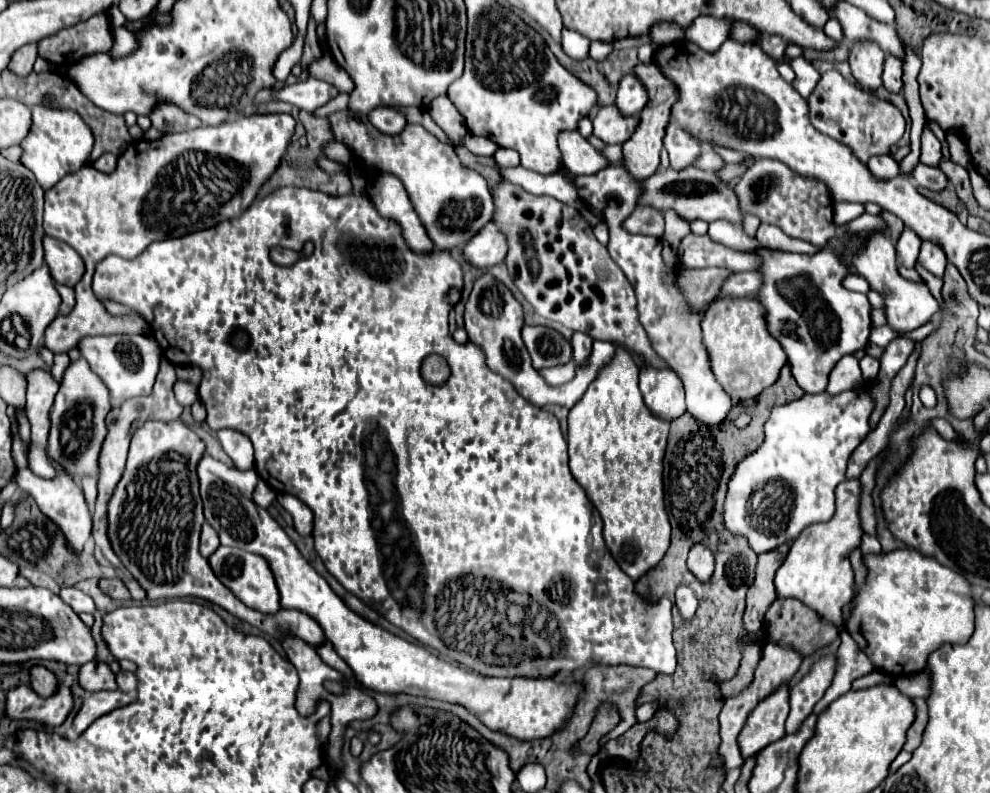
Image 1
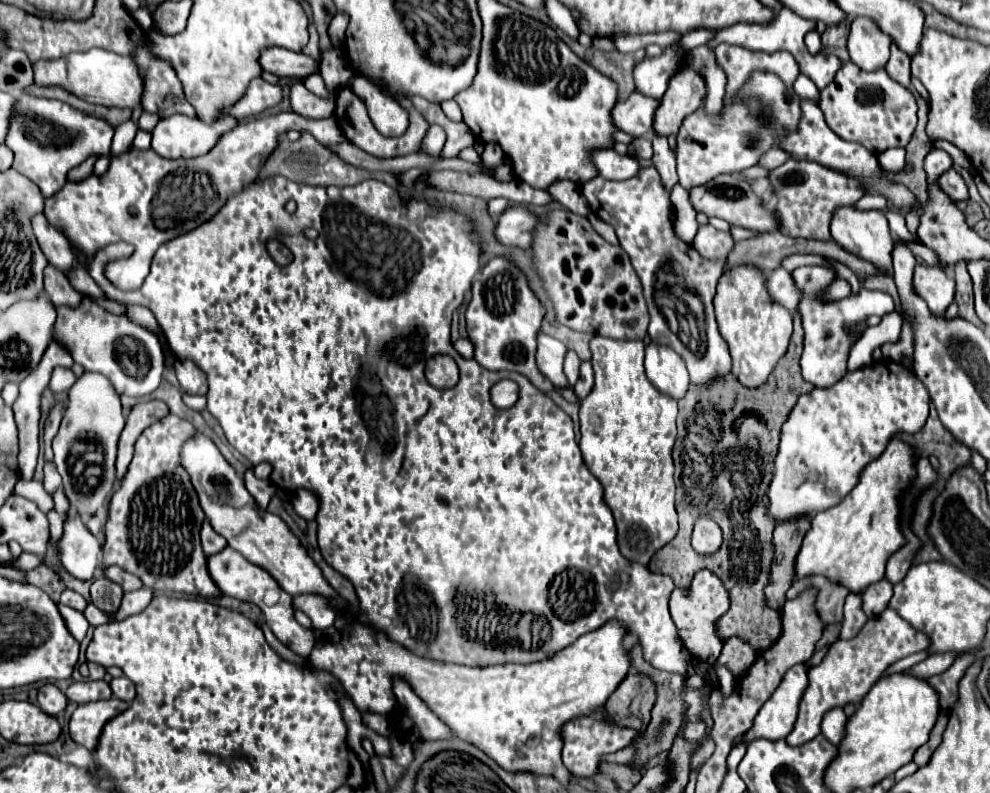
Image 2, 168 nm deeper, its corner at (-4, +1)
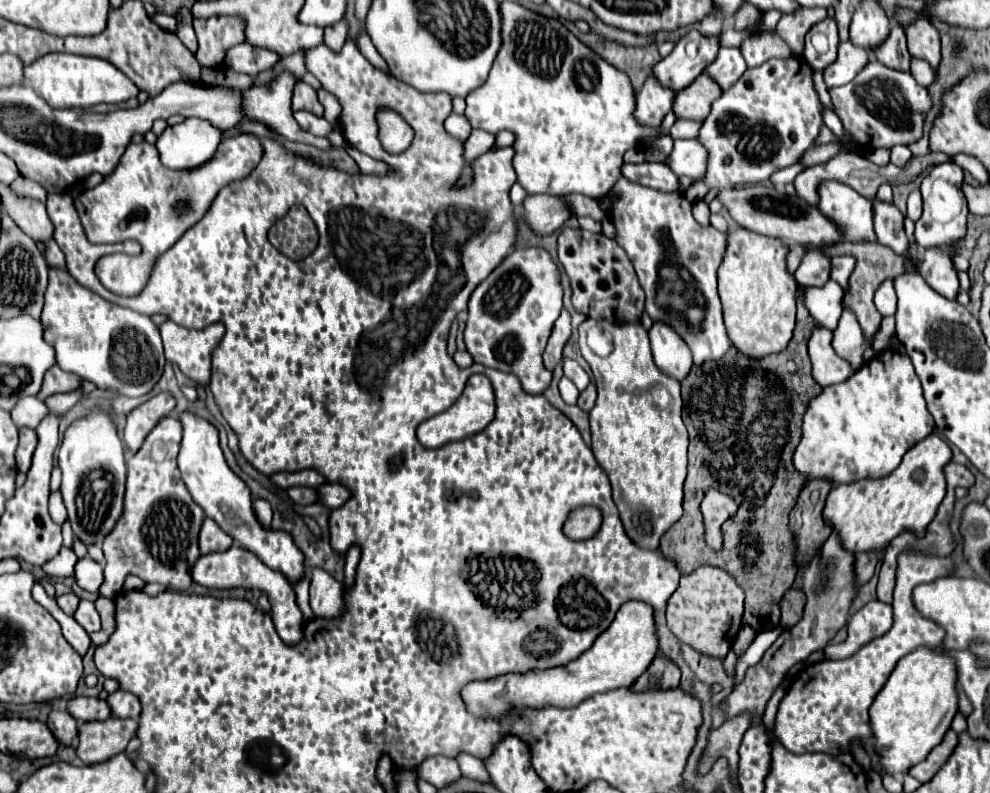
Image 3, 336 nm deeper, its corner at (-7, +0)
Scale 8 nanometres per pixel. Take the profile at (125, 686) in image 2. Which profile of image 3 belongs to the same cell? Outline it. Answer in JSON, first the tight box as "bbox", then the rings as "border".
{"bbox":[106,689,140,719],"border":[[[118,689],[116,693],[108,695],[106,703],[108,703],[112,715],[118,719],[138,719],[140,717],[140,701],[126,691]]]}

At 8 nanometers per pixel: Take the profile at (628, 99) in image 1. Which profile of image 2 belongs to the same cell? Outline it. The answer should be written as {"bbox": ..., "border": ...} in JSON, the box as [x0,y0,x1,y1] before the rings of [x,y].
{"bbox":[633,46,683,100],"border":[[[677,46],[663,50],[661,56],[645,58],[633,70],[635,90],[641,92],[643,96],[651,96],[655,100],[661,100],[661,96],[665,94],[669,76],[673,76],[673,72],[677,68],[681,68],[681,60],[683,60],[683,56]]]}

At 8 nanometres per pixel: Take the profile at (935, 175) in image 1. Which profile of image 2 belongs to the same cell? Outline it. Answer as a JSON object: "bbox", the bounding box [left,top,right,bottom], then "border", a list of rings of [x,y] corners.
{"bbox":[937,168,969,200],"border":[[[953,168],[947,170],[945,174],[941,174],[941,176],[937,178],[937,184],[939,184],[939,188],[941,188],[951,200],[967,200],[967,198],[969,198],[967,186],[965,186],[963,178],[961,178]]]}

